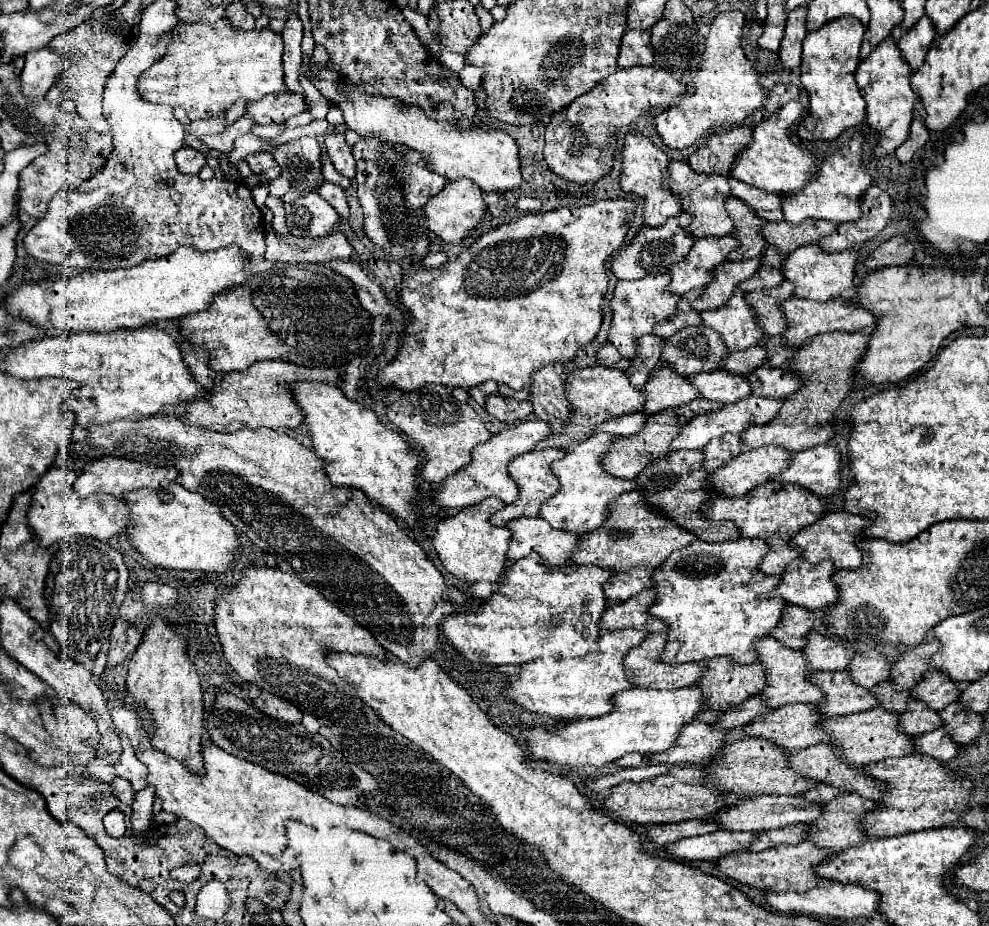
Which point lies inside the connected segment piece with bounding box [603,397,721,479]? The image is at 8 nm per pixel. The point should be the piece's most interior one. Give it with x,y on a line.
631,455

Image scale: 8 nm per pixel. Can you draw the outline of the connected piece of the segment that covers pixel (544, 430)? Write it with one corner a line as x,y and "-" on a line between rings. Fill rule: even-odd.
531,419
531,421
523,421
515,427
503,429
497,435
491,437
491,441
475,447
473,455
475,459
471,461
471,467
465,467
465,471
457,471
455,475
447,477
439,487
437,487
437,495
435,495
435,503
441,507
469,507
469,505
477,505
479,501
487,499
487,497
499,497
501,501
515,503
515,499
519,497
519,485
513,481
513,477
509,475
507,467
509,463
523,455
525,451
533,451
537,447
539,441
545,441
551,435
551,425
541,421
541,419

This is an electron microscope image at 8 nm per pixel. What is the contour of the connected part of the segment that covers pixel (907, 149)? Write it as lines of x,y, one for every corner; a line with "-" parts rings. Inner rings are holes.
921,101
915,103
913,109
913,123
911,123
911,133
909,139
895,151
899,161
911,161
911,157
929,141
929,129
925,125
925,107

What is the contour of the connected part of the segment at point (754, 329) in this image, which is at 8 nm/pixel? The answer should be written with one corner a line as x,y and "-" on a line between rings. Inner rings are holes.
737,291
719,311
703,311
703,323
713,327
731,351
753,347
763,339
755,311
747,303
747,293

